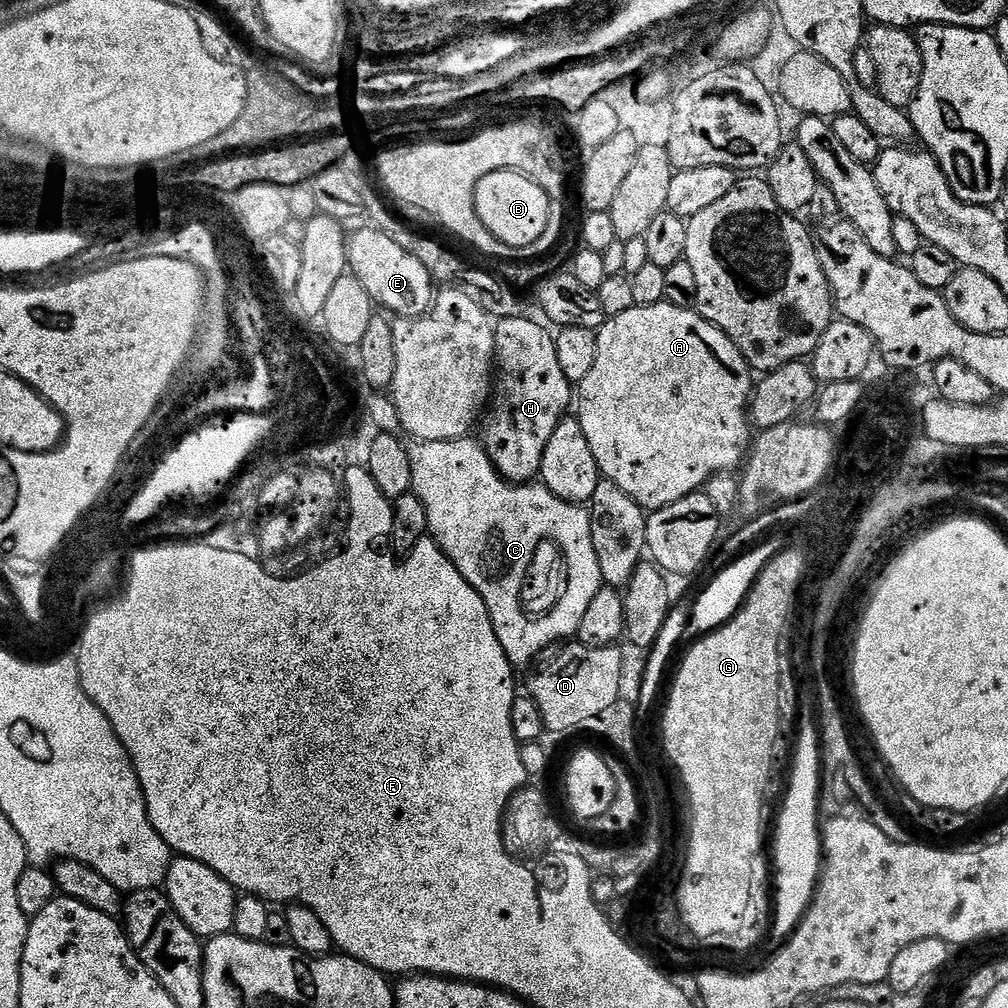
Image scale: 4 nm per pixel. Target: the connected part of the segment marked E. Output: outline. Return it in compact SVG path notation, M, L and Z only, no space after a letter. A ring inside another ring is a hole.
M375 226L360 228L348 236L348 268L351 275L366 286L366 294L370 294L373 305L380 304L385 313L396 318L415 318L428 311L434 299L434 281L432 275L398 242L386 238Z

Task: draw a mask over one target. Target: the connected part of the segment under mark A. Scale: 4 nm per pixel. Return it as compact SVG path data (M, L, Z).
M655 304L654 306L646 306L645 308L634 307L626 310L626 314L618 314L617 316L609 316L604 323L600 325L596 337L598 338L598 354L594 357L594 366L590 369L590 374L586 374L586 378L578 386L578 404L580 400L580 413L578 419L582 430L586 434L586 442L590 442L590 450L594 450L594 458L600 467L600 475L605 480L614 482L614 486L618 486L618 490L626 490L626 494L630 494L630 498L634 498L634 502L638 502L641 508L645 510L655 510L662 506L670 506L670 502L678 502L687 496L695 496L705 487L705 484L712 476L720 473L731 473L733 470L739 469L745 463L746 457L750 451L750 436L748 440L748 428L750 429L750 401L754 391L754 372L749 368L746 358L734 346L732 339L718 326L714 326L706 318L702 318L700 313L682 306L674 306L673 304Z

